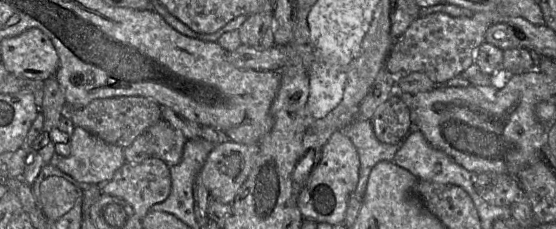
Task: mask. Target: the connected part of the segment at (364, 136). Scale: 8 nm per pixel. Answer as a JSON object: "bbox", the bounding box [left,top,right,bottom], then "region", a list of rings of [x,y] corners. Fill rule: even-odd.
{"bbox":[343,119,402,201],"region":[[[355,119],[343,129],[343,132],[352,141],[359,155],[359,180],[353,196],[362,201],[372,168],[381,161],[393,162],[402,142],[397,144],[380,142],[375,136],[371,120],[367,119]]]}

